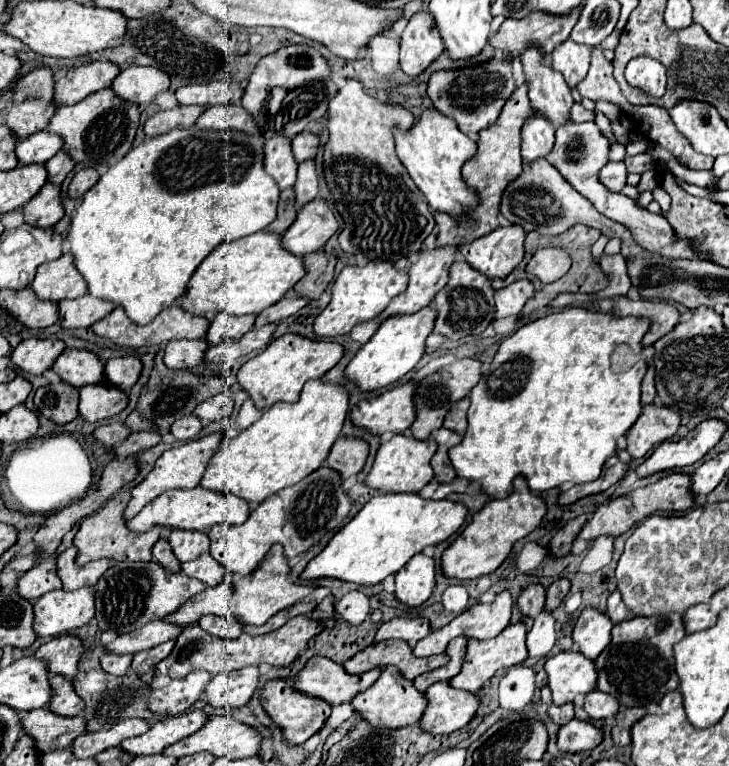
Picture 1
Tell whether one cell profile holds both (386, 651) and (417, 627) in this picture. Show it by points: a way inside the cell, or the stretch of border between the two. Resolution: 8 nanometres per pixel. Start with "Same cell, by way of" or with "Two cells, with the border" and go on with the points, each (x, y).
Two cells, with the border (375, 642), (398, 639), (398, 641), (407, 641), (410, 645), (413, 646)

